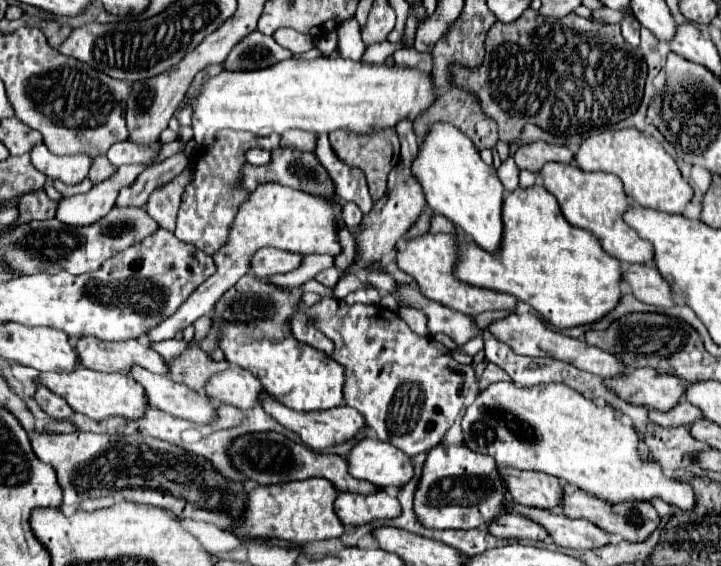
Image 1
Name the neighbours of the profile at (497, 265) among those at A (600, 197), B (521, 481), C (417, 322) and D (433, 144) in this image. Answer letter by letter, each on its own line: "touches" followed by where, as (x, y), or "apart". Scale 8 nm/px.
A: touches (576, 225)
B: apart
C: apart
D: touches (501, 234)

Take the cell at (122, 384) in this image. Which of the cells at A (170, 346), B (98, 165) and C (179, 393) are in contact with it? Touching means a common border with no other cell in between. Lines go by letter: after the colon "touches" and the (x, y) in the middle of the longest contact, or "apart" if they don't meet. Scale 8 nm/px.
A: apart
B: apart
C: touches (139, 384)

